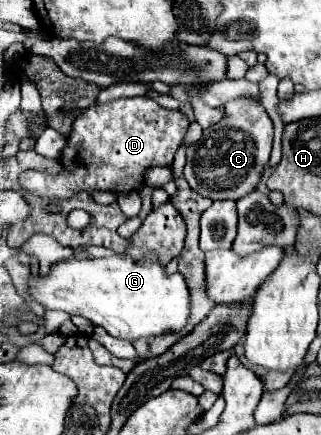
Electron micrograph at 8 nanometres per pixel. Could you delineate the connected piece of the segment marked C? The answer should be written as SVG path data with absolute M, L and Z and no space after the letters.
M231 100L225 104L225 120L209 126L201 140L187 150L185 180L193 190L211 200L237 200L255 190L271 156L273 122L261 102Z

